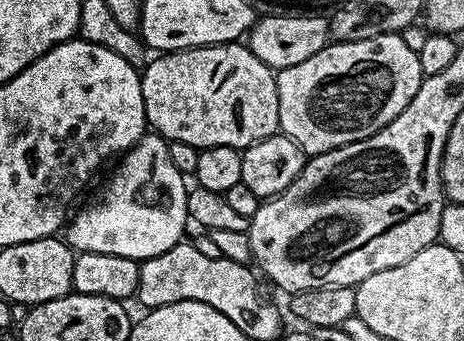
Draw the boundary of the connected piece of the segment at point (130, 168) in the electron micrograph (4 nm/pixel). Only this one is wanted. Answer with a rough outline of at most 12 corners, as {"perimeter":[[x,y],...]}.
{"perimeter":[[156,132],[64,226],[138,263],[182,244],[189,189]]}

